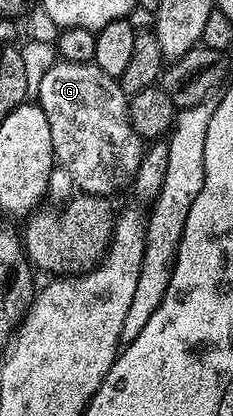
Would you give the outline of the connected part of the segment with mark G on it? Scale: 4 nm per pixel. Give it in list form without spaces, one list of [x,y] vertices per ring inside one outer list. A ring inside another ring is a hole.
[[[64,59],[56,62],[39,82],[35,100],[43,114],[47,114],[56,163],[65,167],[82,193],[109,198],[136,177],[143,141],[129,124],[125,91],[114,77],[103,74],[97,64]]]

